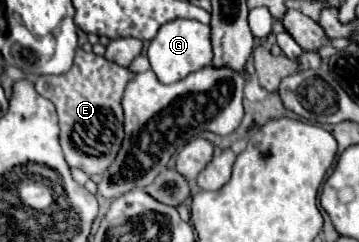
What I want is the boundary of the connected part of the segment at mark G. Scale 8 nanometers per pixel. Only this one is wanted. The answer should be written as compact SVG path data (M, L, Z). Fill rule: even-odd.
M176 18L160 28L156 38L148 46L148 60L152 70L156 72L158 80L162 84L172 84L182 78L186 78L190 72L196 72L204 66L210 66L214 58L212 52L212 38L210 38L210 26L202 24L198 20L184 20Z

